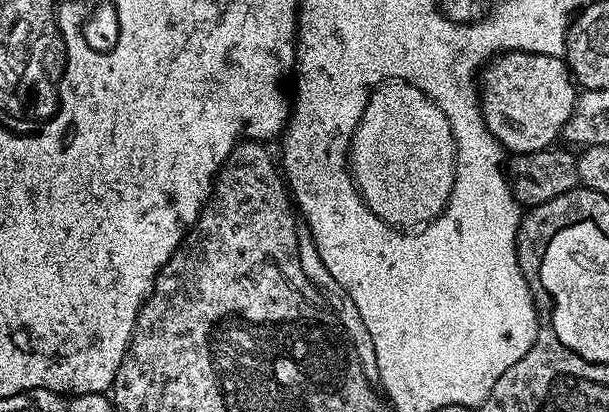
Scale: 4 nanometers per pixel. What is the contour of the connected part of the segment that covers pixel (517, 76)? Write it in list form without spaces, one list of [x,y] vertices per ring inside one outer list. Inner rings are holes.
[[[504,51],[486,64],[480,75],[480,102],[482,116],[493,135],[507,152],[527,155],[533,151],[545,151],[555,138],[561,136],[568,117],[572,117],[576,84],[565,58],[557,55],[537,55],[523,51]]]

